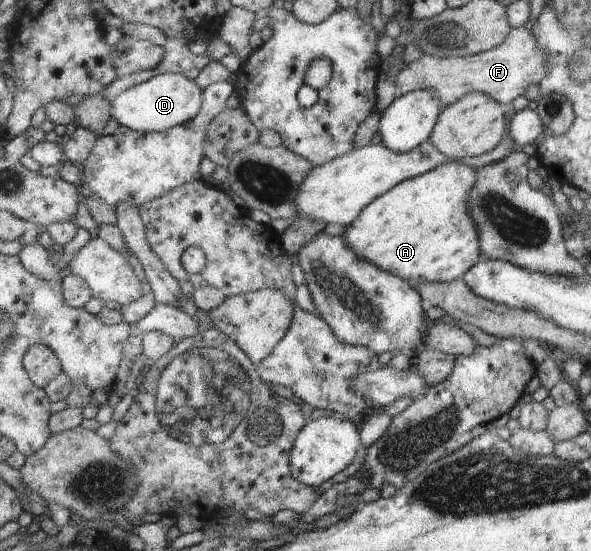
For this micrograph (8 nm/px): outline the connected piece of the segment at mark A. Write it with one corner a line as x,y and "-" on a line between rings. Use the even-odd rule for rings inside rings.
450,161
449,163
440,165
438,168
431,170
429,173
417,176
416,178
400,183
395,189
386,193
383,197
376,199
365,211
359,216
359,219
352,225
348,226
342,237
347,241
349,248
354,250
360,258
367,258
370,262
374,262
376,266
386,270
392,274
398,274
412,287
416,287
424,280
430,282
452,282
459,278
464,278
464,275
474,268
482,259
484,259
483,251
481,250
481,233
475,221
475,217
469,208
469,198
477,185
479,179
479,169
473,169
468,165
464,165
462,161

